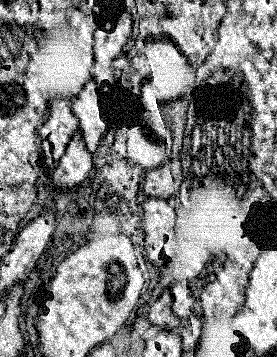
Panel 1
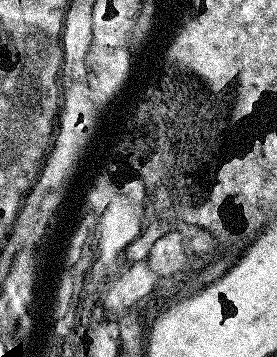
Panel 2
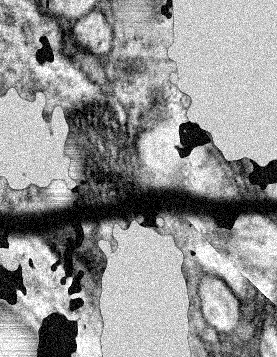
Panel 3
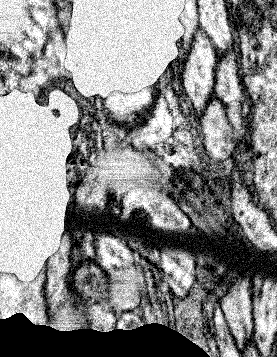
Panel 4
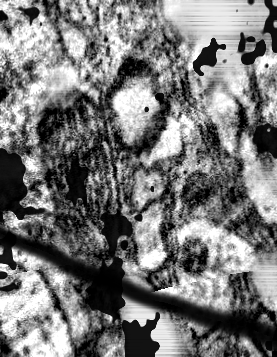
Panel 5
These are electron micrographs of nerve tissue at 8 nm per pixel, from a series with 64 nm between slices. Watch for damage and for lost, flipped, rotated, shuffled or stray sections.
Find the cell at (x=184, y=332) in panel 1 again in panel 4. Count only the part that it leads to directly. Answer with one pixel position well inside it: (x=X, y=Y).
(x=87, y=249)

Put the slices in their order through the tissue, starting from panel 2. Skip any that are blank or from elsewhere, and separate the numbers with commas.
2, 3, 5, 4, 1

